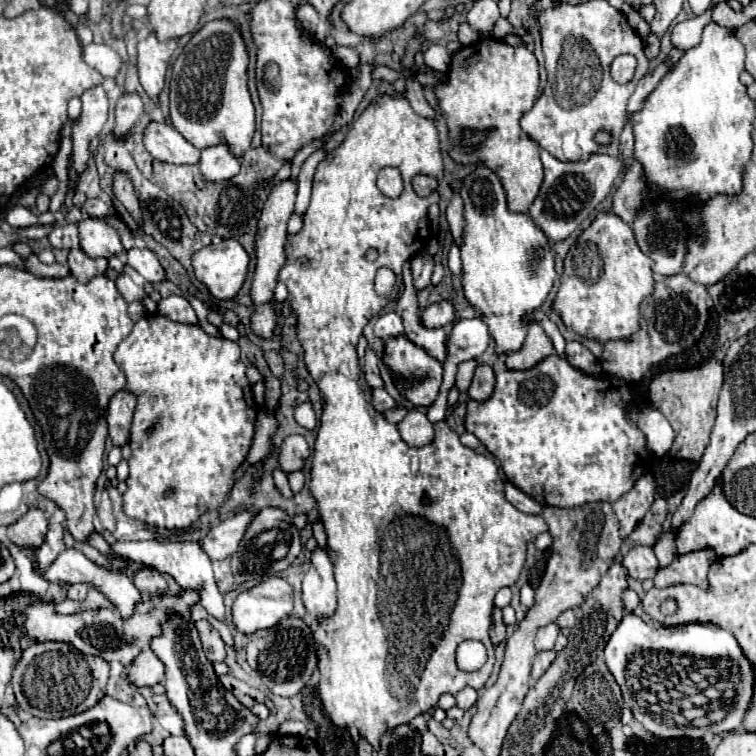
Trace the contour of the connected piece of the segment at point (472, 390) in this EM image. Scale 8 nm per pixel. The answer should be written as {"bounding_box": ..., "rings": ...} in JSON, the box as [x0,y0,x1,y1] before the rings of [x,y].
{"bounding_box":[469,365,495,401],"rings":[[[479,365],[469,387],[469,397],[475,401],[487,401],[495,387],[495,373],[489,365]]]}

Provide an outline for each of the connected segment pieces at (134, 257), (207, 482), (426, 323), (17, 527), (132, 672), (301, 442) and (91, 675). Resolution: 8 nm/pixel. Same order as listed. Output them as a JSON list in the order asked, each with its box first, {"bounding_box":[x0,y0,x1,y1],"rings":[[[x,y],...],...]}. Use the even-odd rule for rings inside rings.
[{"bounding_box":[127,249,165,283],"rings":[[[131,249],[127,251],[127,263],[141,273],[149,283],[159,283],[165,281],[165,269],[161,267],[159,259],[155,257],[155,253],[147,251],[147,249]]]},{"bounding_box":[115,315,257,529],"rings":[[[143,315],[119,343],[115,363],[125,373],[125,391],[137,399],[123,513],[157,529],[189,529],[205,511],[219,509],[227,501],[235,483],[233,473],[245,463],[251,447],[257,403],[245,377],[239,345],[225,337],[207,335],[199,325],[175,323],[163,315]],[[167,489],[173,489],[171,497],[163,495]]]},{"bounding_box":[421,301,455,329],"rings":[[[441,301],[437,305],[429,305],[421,313],[421,325],[427,329],[449,327],[455,321],[455,307],[451,301]]]},{"bounding_box":[7,509,47,549],"rings":[[[29,509],[19,521],[7,527],[7,537],[21,549],[37,549],[47,533],[47,517],[41,509]]]},{"bounding_box":[127,649,165,687],"rings":[[[143,649],[127,667],[127,677],[137,687],[151,687],[165,677],[165,665],[151,649]]]},{"bounding_box":[279,435,309,473],"rings":[[[289,435],[283,443],[281,443],[281,451],[279,451],[279,465],[285,473],[297,471],[303,467],[305,459],[309,457],[309,445],[305,441],[303,435]]]},{"bounding_box":[13,641,109,717],"rings":[[[45,641],[33,643],[23,651],[19,663],[15,665],[13,687],[17,703],[21,707],[27,707],[35,717],[67,717],[83,713],[85,709],[99,703],[105,697],[107,679],[109,665],[100,656],[85,656],[73,645]]]}]

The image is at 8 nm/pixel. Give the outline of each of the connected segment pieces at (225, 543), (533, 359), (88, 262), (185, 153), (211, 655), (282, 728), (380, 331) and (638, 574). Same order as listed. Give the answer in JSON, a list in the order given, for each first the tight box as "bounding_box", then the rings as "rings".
[{"bounding_box":[203,511,255,561],"rings":[[[241,511],[231,519],[221,521],[219,525],[215,525],[209,535],[203,541],[203,549],[205,553],[217,561],[217,559],[225,559],[229,555],[233,555],[239,547],[239,541],[243,539],[249,523],[253,521],[255,513],[253,511]]]},{"bounding_box":[505,323,555,371],"rings":[[[533,323],[527,329],[527,337],[523,341],[523,347],[519,351],[509,353],[505,357],[505,365],[507,365],[507,369],[525,371],[525,369],[535,367],[539,361],[543,361],[545,357],[549,357],[553,353],[555,353],[555,349],[551,345],[551,339],[543,331],[543,327],[537,325],[537,323]]]},{"bounding_box":[69,249,109,283],"rings":[[[71,249],[69,251],[71,275],[81,283],[87,283],[97,275],[105,275],[107,267],[109,267],[107,259],[91,259],[81,249]]]},{"bounding_box":[143,123,201,165],"rings":[[[149,123],[143,135],[145,149],[159,161],[165,163],[187,163],[195,165],[201,151],[191,145],[173,125],[169,123]]]},{"bounding_box":[197,621,227,663],"rings":[[[197,621],[197,629],[201,633],[201,641],[203,641],[203,651],[207,653],[207,659],[211,663],[215,661],[223,661],[227,657],[225,653],[225,643],[221,639],[221,635],[213,629],[213,625],[209,621]]]},{"bounding_box":[279,721,307,735],"rings":[[[285,721],[279,725],[279,733],[281,735],[305,735],[307,733],[307,727],[301,723],[301,721]]]},{"bounding_box":[375,311,403,341],"rings":[[[393,311],[381,315],[375,323],[375,335],[381,337],[383,341],[387,341],[389,337],[397,337],[397,335],[403,335],[403,323],[401,323],[401,317]]]},{"bounding_box":[623,547,657,581],"rings":[[[633,547],[623,557],[623,567],[627,567],[627,573],[639,581],[653,579],[657,573],[657,557],[653,547]]]}]

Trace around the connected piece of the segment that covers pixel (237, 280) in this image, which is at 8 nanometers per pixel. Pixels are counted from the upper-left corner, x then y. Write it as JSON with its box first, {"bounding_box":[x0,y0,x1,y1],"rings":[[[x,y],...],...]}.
{"bounding_box":[191,239,249,299],"rings":[[[223,239],[217,245],[211,243],[195,251],[191,263],[197,281],[201,281],[213,297],[233,299],[247,277],[249,255],[239,241]]]}

